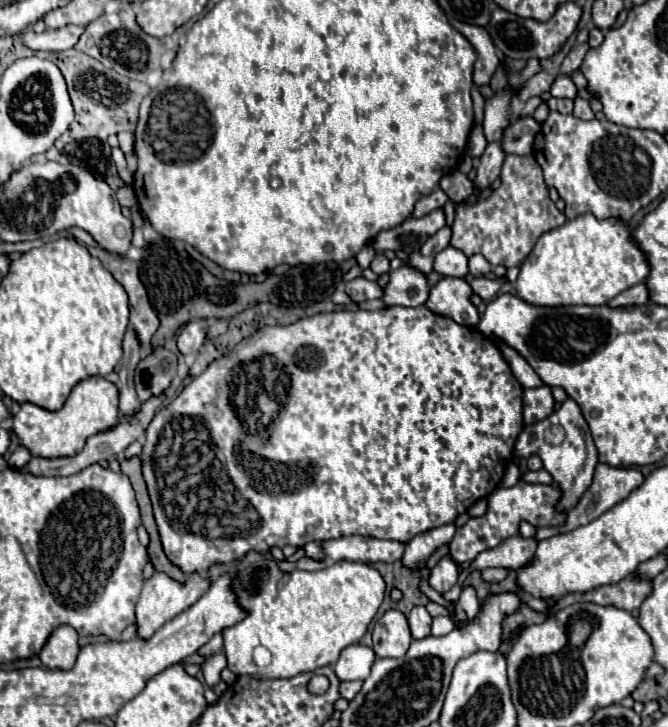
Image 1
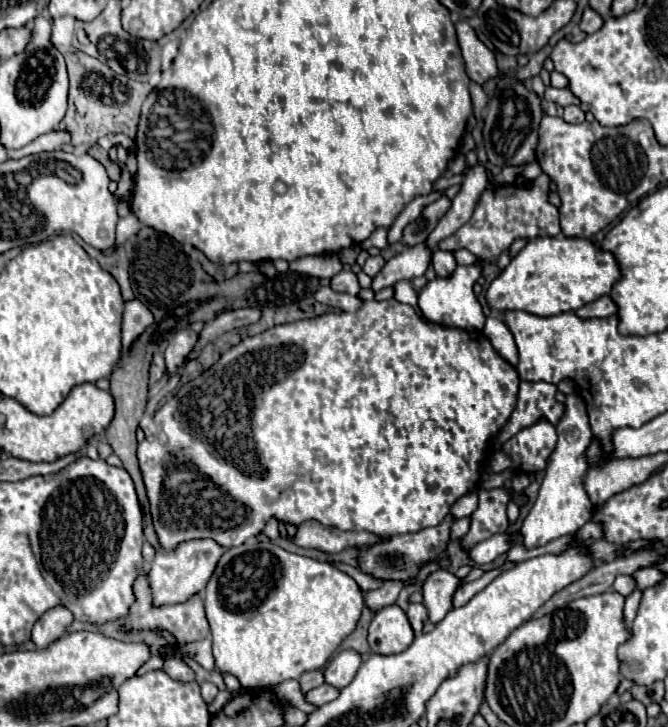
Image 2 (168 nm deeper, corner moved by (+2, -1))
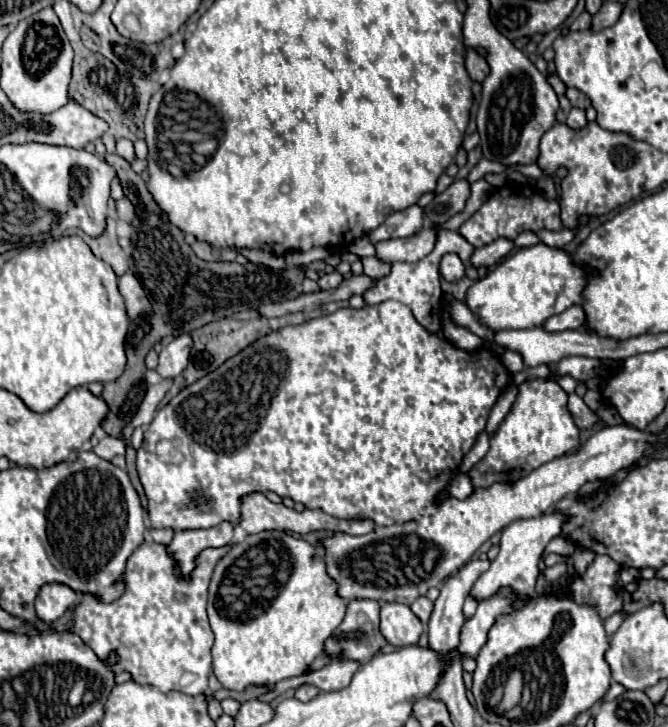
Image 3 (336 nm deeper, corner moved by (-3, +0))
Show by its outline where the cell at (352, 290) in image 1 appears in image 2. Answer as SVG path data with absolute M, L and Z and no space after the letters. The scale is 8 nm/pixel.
M343 270L339 274L335 274L331 278L331 284L329 284L335 292L347 292L347 294L357 294L359 292L359 282L357 282L357 276L351 272L351 270Z

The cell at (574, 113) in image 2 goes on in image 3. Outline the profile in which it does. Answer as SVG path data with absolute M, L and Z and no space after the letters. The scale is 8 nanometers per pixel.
M576 107L570 111L570 115L568 115L568 119L566 119L566 125L572 127L572 129L582 129L586 123L588 123L588 121L586 121L584 109L576 109Z

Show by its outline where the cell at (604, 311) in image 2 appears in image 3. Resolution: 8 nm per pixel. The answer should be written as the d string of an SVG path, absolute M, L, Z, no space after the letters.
M572 305L564 313L550 317L544 323L544 329L552 331L552 333L560 333L560 331L568 331L568 329L580 329L584 323L586 323L584 307L582 305Z

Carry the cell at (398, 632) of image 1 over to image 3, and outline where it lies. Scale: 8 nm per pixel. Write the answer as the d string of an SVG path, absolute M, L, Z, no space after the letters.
M382 603L380 611L380 633L394 647L406 647L418 643L424 625L412 613L408 605L402 603Z

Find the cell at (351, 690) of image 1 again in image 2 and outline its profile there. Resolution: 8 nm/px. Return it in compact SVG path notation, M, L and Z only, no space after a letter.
M321 684L321 686L317 686L317 688L313 688L313 690L309 690L309 692L305 692L305 700L309 702L309 704L315 704L315 706L319 706L319 704L325 704L325 702L331 702L331 700L335 700L335 696L339 694L339 690L337 688L331 688L329 684Z

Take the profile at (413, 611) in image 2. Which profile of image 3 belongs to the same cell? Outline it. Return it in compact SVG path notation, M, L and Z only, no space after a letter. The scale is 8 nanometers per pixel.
M420 597L420 599L416 599L412 605L410 605L410 609L416 613L416 617L426 625L428 623L428 619L430 619L430 615L432 615L432 601L430 599L426 599L426 597Z

